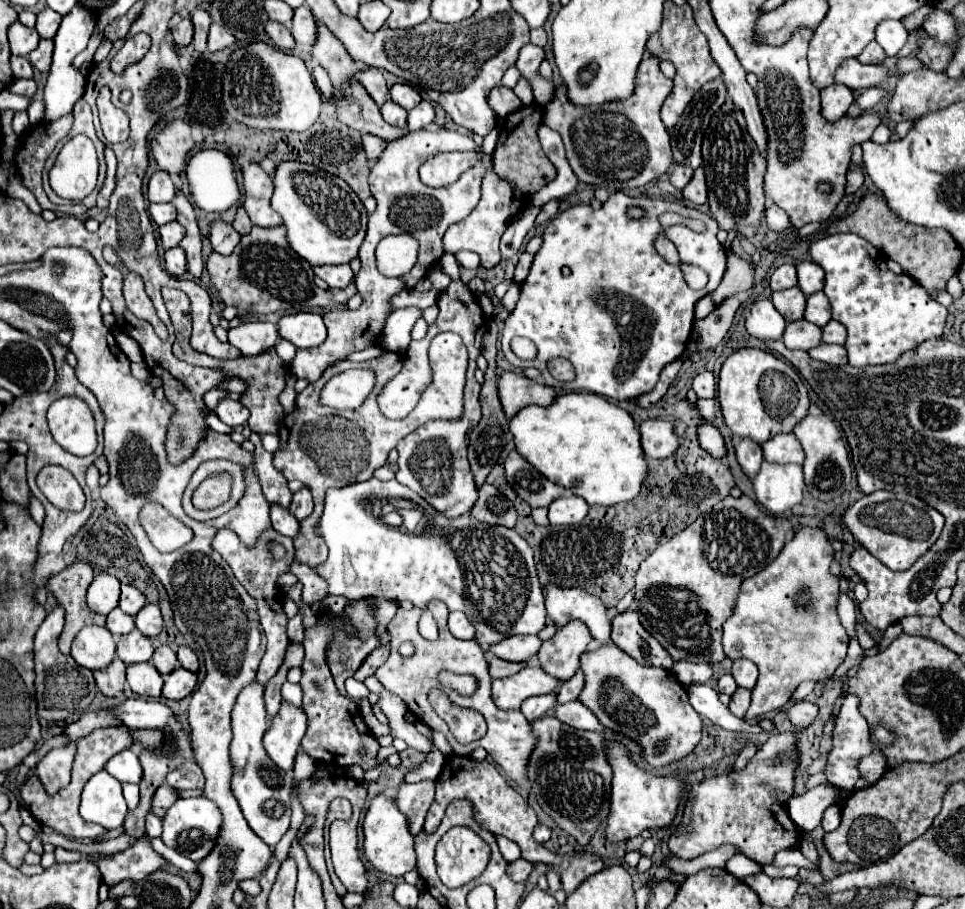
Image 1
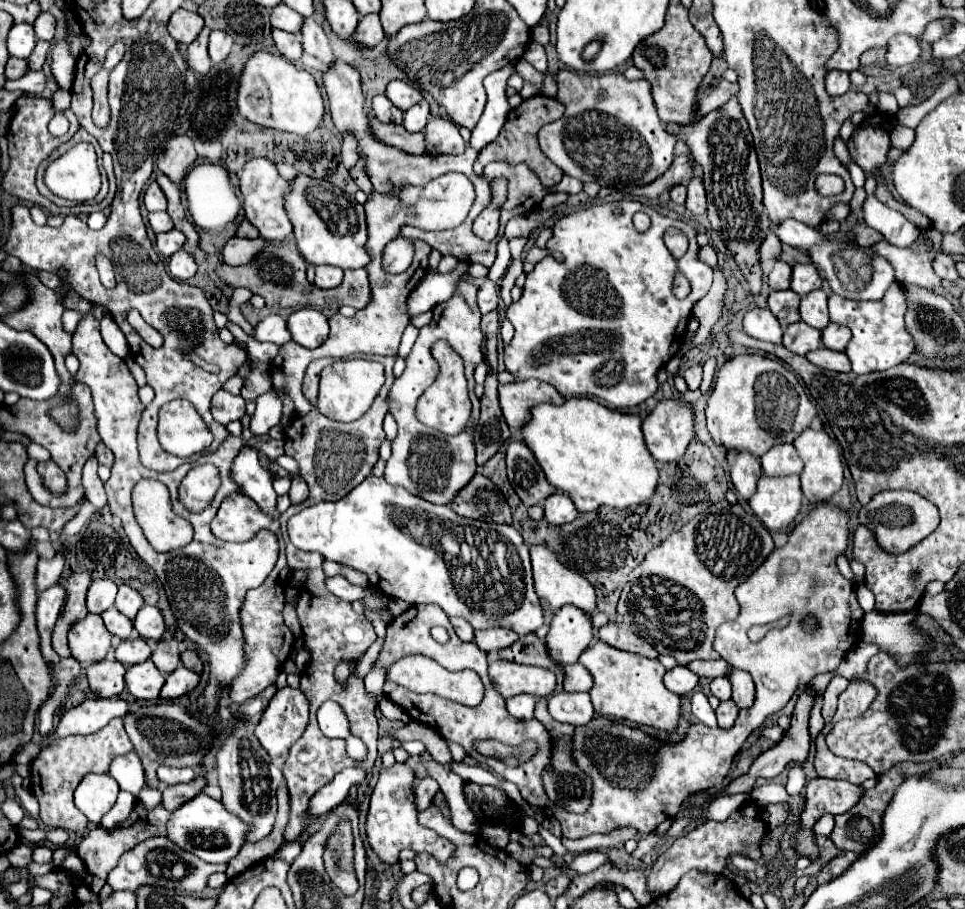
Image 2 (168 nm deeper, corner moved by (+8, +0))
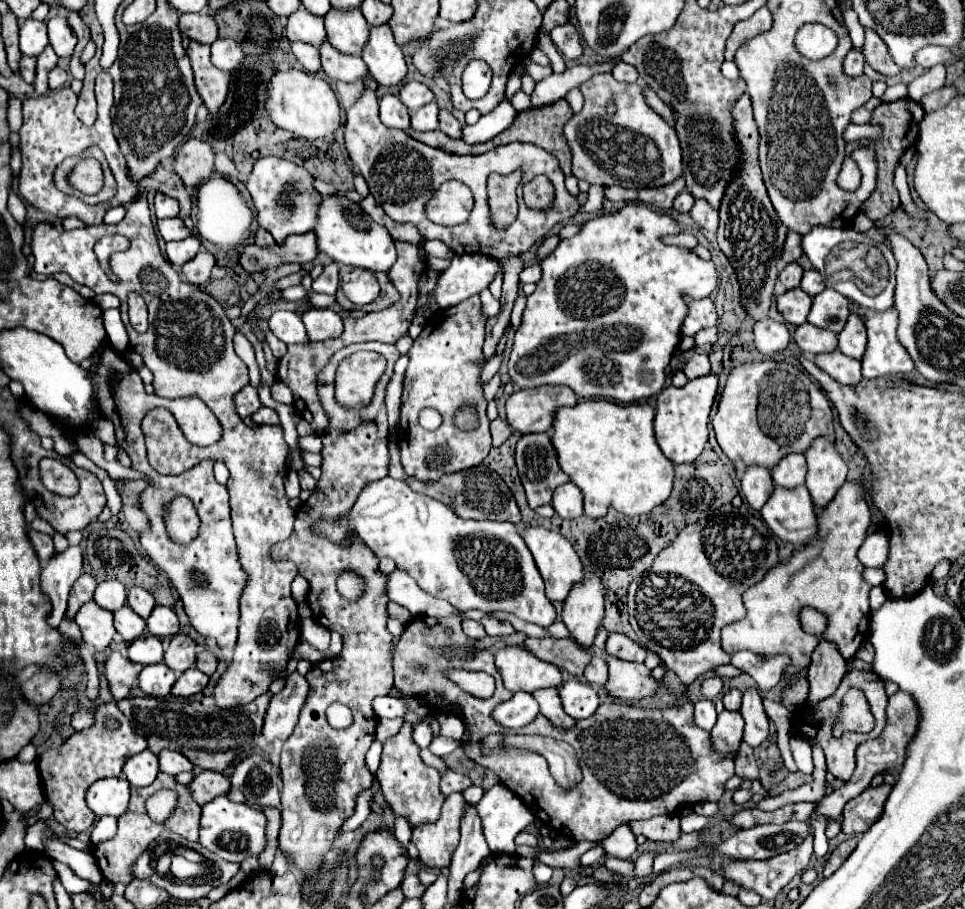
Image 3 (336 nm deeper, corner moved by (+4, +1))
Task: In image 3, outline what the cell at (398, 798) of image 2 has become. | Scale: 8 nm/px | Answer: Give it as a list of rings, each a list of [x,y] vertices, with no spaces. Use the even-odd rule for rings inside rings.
[[[405,722],[401,732],[393,738],[389,738],[385,744],[383,744],[383,754],[381,754],[381,766],[377,770],[377,780],[381,784],[381,790],[383,790],[383,796],[385,796],[385,802],[389,804],[391,812],[395,816],[403,816],[407,818],[409,826],[415,828],[419,824],[429,824],[429,822],[435,822],[439,812],[441,812],[441,806],[443,806],[443,794],[439,792],[439,772],[427,764],[421,762],[419,758],[419,748],[417,744],[413,742],[411,738],[411,724]]]

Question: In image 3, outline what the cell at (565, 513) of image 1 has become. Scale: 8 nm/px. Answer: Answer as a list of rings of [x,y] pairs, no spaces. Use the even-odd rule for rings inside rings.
[[[567,482],[567,484],[561,484],[559,488],[555,488],[555,494],[553,494],[553,508],[555,512],[561,516],[561,518],[579,518],[583,514],[583,494],[581,490]]]

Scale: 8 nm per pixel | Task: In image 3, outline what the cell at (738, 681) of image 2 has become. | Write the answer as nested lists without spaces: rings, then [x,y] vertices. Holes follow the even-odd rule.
[[[747,688],[743,692],[743,704],[741,704],[741,716],[745,720],[745,736],[743,740],[749,746],[759,746],[767,734],[769,734],[769,720],[761,704],[761,696],[755,688]]]

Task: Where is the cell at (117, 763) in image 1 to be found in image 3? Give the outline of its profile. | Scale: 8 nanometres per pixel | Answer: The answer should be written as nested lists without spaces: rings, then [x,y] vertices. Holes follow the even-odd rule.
[[[149,750],[131,756],[123,766],[123,774],[125,774],[125,778],[129,780],[131,786],[147,786],[147,784],[151,784],[159,774],[157,756],[151,754]]]

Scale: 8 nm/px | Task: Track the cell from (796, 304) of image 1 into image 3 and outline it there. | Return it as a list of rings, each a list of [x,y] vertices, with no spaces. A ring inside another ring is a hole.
[[[801,288],[787,290],[785,294],[777,296],[775,302],[777,302],[777,310],[785,318],[785,322],[795,324],[795,326],[807,322],[807,314],[811,308],[811,296],[805,294]]]

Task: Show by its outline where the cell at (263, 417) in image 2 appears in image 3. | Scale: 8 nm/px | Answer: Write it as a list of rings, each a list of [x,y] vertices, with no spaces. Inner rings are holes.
[[[279,380],[271,386],[271,396],[273,396],[273,400],[277,400],[277,402],[281,402],[281,404],[291,404],[291,402],[293,402],[291,390],[289,390],[285,384],[281,384]]]

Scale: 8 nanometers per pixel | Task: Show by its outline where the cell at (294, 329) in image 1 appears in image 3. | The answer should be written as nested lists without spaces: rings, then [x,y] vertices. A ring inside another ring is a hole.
[[[311,308],[303,312],[301,318],[307,328],[309,340],[329,340],[329,338],[337,338],[343,332],[343,320],[331,308],[325,308],[325,310]]]

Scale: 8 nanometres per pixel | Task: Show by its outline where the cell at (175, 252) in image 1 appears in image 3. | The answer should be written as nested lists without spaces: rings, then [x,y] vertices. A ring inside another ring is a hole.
[[[199,252],[199,254],[195,256],[195,260],[189,260],[187,264],[181,266],[181,272],[183,272],[183,276],[185,276],[187,282],[199,286],[199,284],[203,284],[203,282],[209,280],[213,264],[215,264],[213,254],[209,254],[209,252]]]

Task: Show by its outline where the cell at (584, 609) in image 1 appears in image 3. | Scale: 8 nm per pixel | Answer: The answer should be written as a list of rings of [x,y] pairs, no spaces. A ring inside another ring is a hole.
[[[525,528],[521,530],[521,536],[523,540],[527,542],[535,562],[537,562],[537,568],[545,580],[545,588],[547,588],[547,598],[551,602],[563,602],[571,588],[575,584],[581,584],[583,582],[583,566],[581,566],[581,560],[579,556],[575,554],[573,546],[569,540],[565,540],[559,532],[553,532],[553,530],[547,530],[547,528]]]

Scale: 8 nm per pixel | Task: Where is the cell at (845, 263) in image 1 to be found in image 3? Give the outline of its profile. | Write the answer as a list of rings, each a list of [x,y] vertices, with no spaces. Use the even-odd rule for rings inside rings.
[[[855,306],[851,308],[853,314],[863,318],[863,324],[867,328],[867,350],[861,358],[863,364],[863,378],[879,378],[879,376],[897,376],[897,374],[909,374],[913,370],[913,360],[907,354],[907,350],[903,348],[903,344],[899,344],[897,338],[897,312],[895,308],[889,308],[885,312],[877,312],[871,308],[863,308],[863,306]]]

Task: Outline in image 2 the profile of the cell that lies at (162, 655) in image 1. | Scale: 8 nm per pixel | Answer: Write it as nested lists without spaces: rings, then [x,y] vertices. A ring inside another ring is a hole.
[[[173,639],[159,641],[157,649],[151,655],[151,661],[155,663],[155,667],[163,675],[169,675],[171,671],[175,671],[179,667],[179,663],[181,663],[181,651],[177,647],[177,641],[173,641]]]

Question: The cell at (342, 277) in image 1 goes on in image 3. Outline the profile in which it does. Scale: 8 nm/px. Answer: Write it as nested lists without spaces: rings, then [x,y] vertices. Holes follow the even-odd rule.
[[[331,262],[323,268],[321,276],[317,280],[313,280],[313,290],[315,292],[323,292],[323,294],[335,294],[339,288],[339,264]]]

